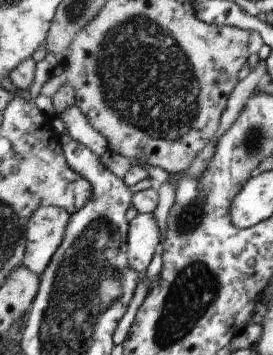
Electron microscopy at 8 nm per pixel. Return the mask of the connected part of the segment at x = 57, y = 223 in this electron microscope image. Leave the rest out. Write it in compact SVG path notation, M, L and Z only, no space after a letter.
M59 206L37 209L27 222L27 249L24 266L40 276L47 272L51 259L63 244L72 213Z

